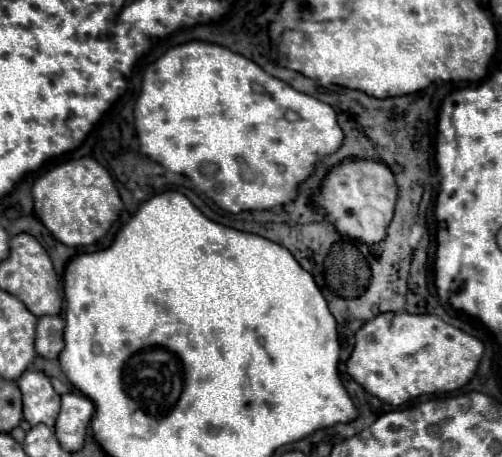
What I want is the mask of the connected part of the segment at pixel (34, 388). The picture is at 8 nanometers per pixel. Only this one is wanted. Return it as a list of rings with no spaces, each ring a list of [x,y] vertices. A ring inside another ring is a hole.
[[[30,369],[16,383],[22,391],[24,419],[32,427],[36,427],[38,423],[54,427],[60,411],[60,395],[52,389],[50,379],[44,373]]]

